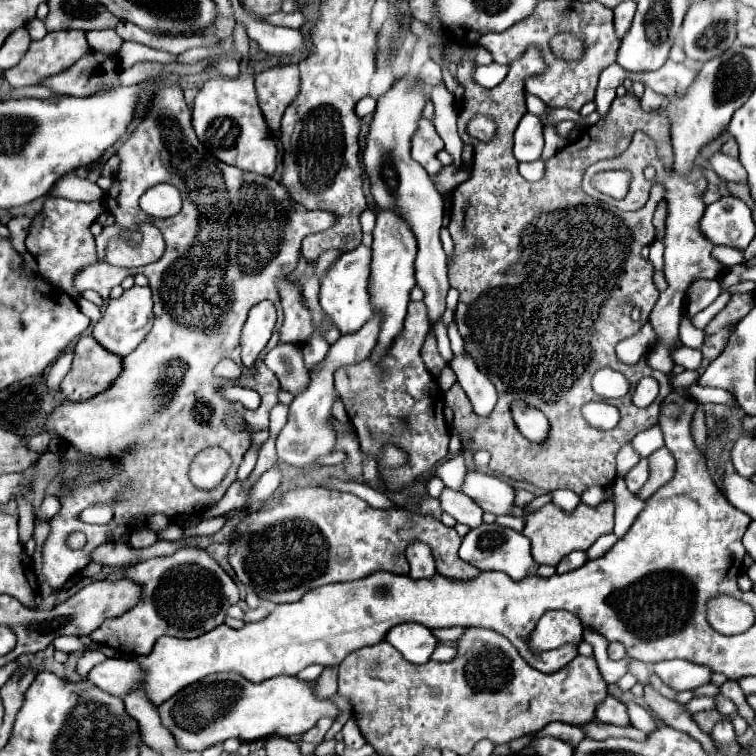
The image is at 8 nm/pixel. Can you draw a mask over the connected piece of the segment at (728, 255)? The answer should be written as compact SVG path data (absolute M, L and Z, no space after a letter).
M715 245L715 247L713 247L713 255L715 255L715 259L719 259L719 263L723 263L725 267L731 267L731 265L737 265L737 263L743 261L743 251L733 249L733 247L719 247L719 245Z

